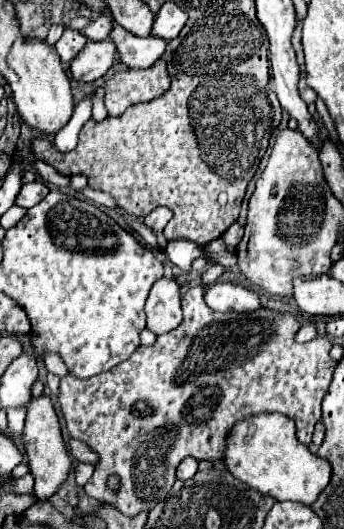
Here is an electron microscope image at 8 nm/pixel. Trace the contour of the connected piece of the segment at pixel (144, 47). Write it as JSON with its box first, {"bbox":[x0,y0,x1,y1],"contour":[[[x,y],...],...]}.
{"bbox":[111,23,167,69],"contour":[[[113,23],[111,39],[117,45],[121,61],[131,69],[147,69],[147,67],[151,67],[157,59],[161,59],[161,55],[167,49],[165,39],[157,39],[155,35],[149,35],[145,39],[135,37],[133,33],[119,27],[117,23]]]}

